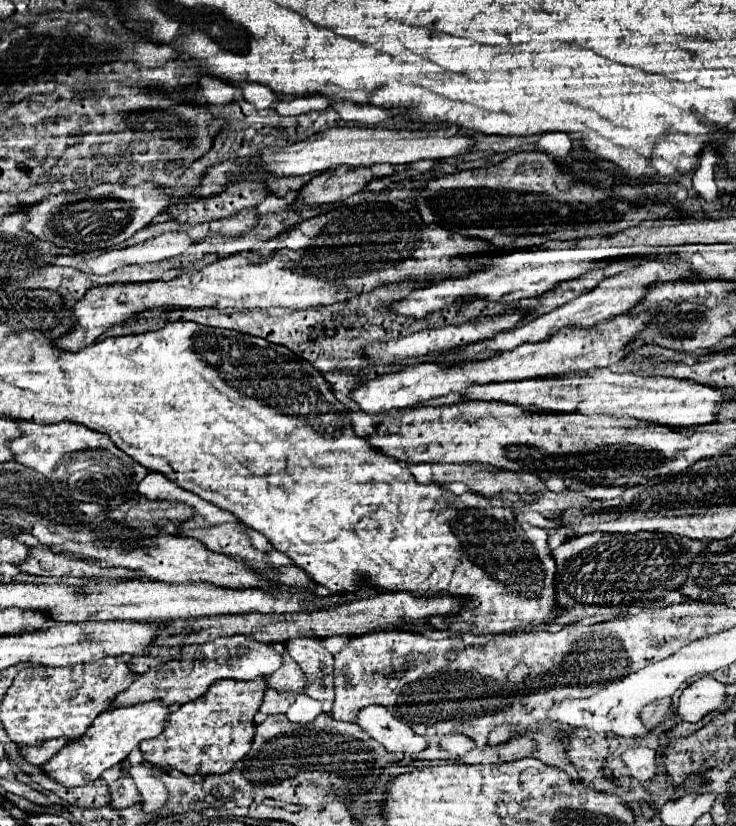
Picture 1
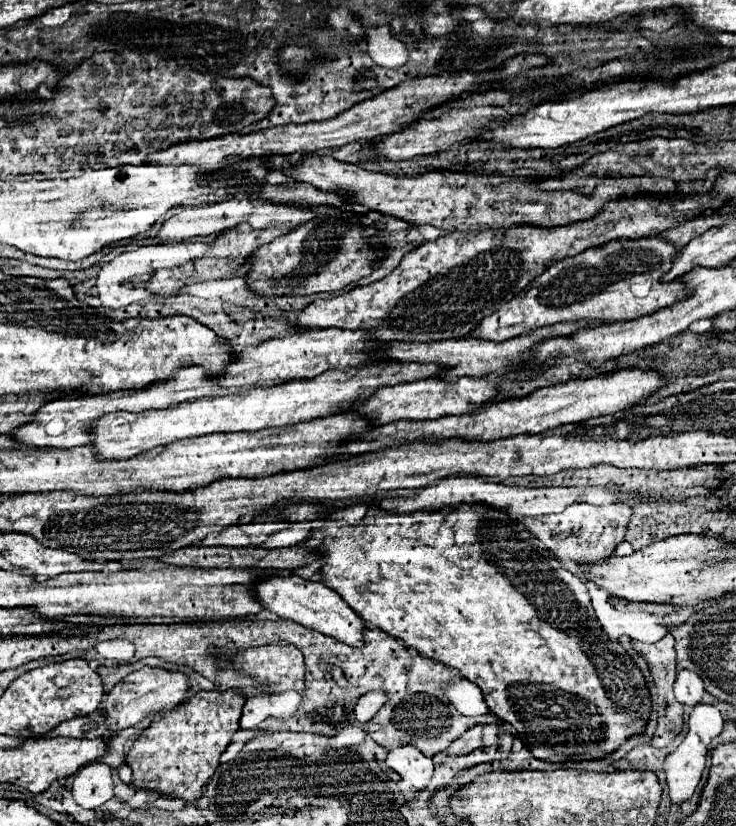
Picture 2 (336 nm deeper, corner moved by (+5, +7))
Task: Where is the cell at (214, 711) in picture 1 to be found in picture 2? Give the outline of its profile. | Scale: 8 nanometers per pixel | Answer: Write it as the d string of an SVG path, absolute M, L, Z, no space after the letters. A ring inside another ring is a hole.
M201 691L175 711L153 721L131 745L127 765L133 771L131 787L155 791L165 797L191 803L203 795L203 787L219 767L219 757L239 729L245 697L235 691Z

